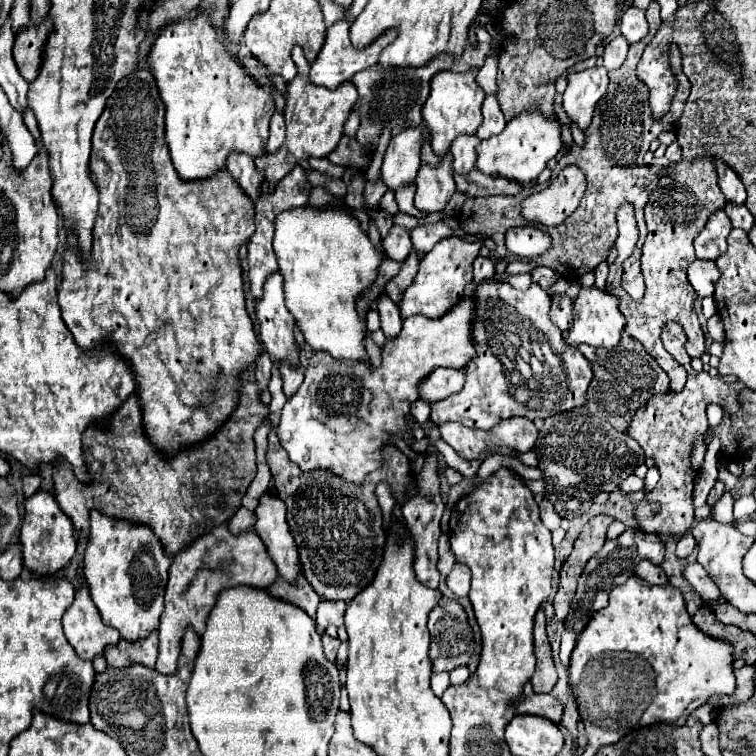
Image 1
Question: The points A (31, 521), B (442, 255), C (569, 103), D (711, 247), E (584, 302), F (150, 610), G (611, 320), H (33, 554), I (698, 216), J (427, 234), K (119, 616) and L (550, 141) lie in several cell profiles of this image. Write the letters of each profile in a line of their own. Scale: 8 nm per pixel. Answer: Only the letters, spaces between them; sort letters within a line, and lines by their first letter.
A H
B
C
D
E G
F K
I
J
L

